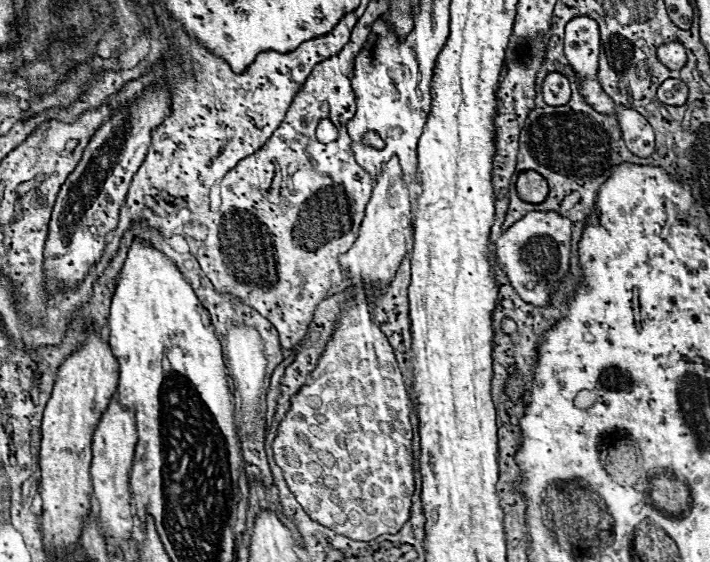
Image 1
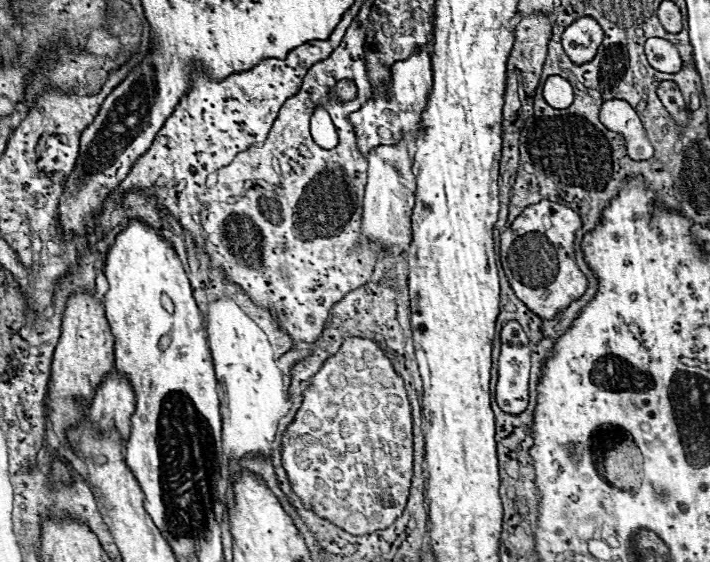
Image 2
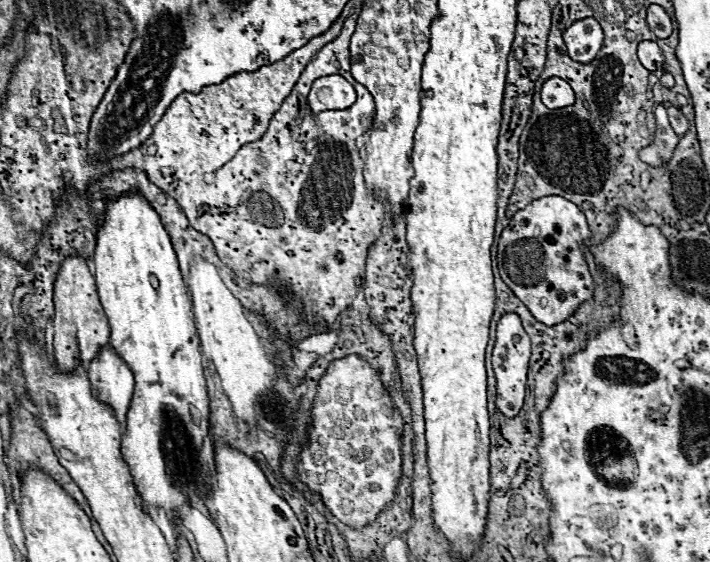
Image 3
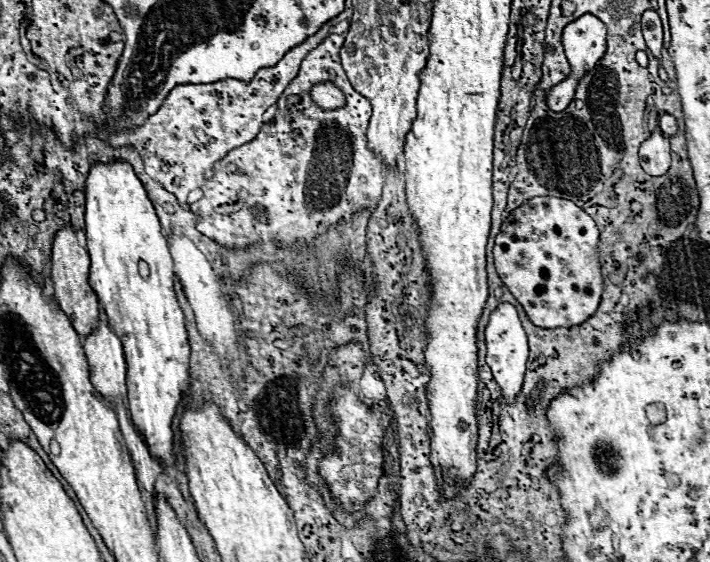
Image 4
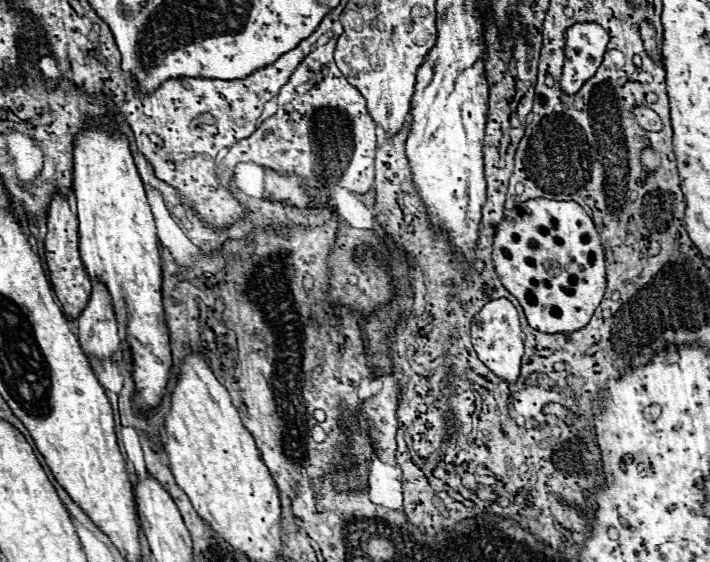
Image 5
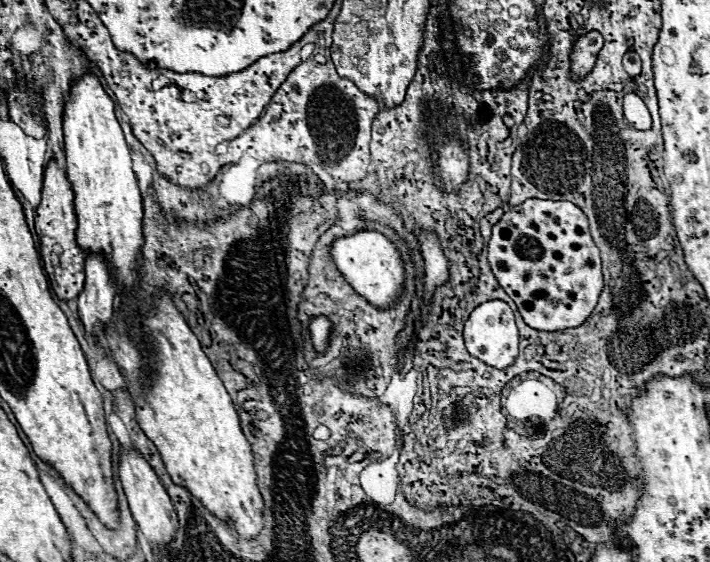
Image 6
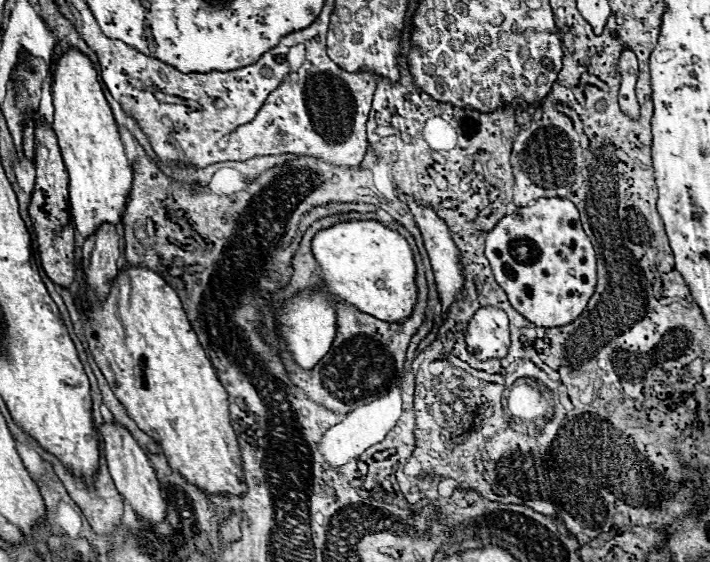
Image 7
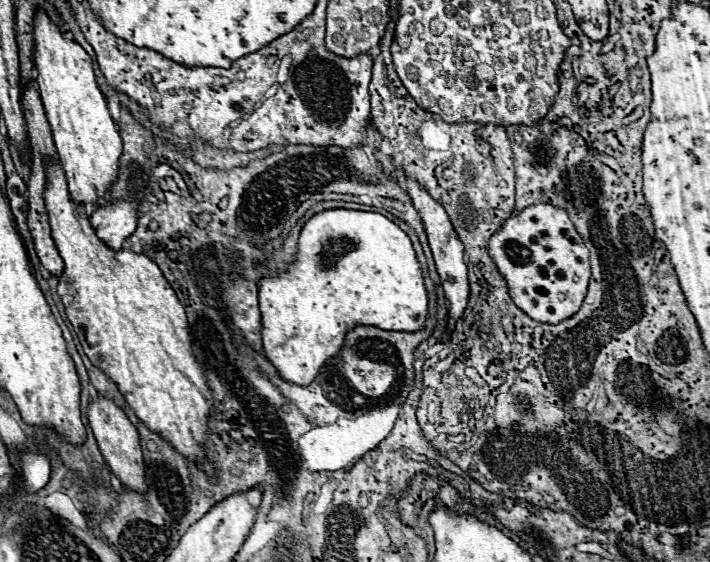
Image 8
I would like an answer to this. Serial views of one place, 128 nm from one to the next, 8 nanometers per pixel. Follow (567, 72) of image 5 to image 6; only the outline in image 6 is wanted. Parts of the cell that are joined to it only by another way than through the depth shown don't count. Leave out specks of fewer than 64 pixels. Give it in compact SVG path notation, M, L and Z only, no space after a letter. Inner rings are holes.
M596 30L576 38L572 46L572 54L570 54L570 60L572 60L570 72L574 80L582 80L592 72L596 64L596 56L602 50L602 46L604 46L604 38Z

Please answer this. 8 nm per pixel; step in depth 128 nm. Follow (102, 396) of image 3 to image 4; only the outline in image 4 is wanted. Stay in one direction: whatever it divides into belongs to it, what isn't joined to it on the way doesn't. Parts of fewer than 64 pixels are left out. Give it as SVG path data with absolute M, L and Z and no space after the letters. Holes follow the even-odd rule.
M100 318L96 332L84 340L84 352L90 364L90 382L94 388L108 402L122 404L126 398L126 362L122 342L104 318Z

